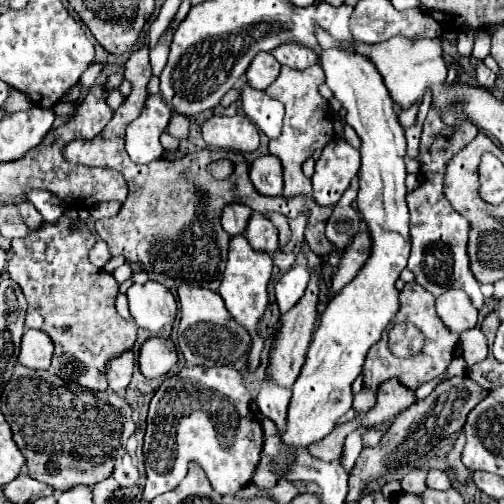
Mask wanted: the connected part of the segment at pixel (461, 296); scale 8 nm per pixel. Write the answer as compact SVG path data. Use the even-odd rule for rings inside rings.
M446 290L436 298L436 312L440 320L456 334L474 328L478 322L478 310L462 290Z

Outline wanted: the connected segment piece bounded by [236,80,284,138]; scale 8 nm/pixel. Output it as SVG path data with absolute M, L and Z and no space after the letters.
M242 80L238 86L240 92L240 110L268 136L276 138L282 128L282 116L284 116L284 106L282 102L268 98L266 92L256 90L248 84L248 80Z

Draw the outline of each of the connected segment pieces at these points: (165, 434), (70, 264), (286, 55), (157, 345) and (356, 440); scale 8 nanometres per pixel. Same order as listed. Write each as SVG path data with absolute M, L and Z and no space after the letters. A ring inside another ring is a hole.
M186 366L178 374L170 376L156 390L150 410L148 428L144 436L144 456L146 456L146 486L144 498L154 500L156 496L174 490L188 474L188 466L196 462L206 472L212 488L222 496L236 496L252 478L262 452L262 428L248 408L250 394L244 386L244 378L232 366L204 368Z
M60 216L56 222L42 222L34 232L28 232L24 238L12 240L12 256L8 260L8 274L22 288L28 310L26 310L26 328L36 328L46 332L54 342L54 356L48 368L50 374L56 374L62 380L80 384L88 390L106 390L106 366L124 350L130 350L136 342L136 326L118 316L114 300L118 294L118 284L112 274L104 268L96 268L88 260L88 250L94 246L96 238L90 232L86 220L70 220Z
M284 44L278 46L274 52L274 58L282 64L282 66L290 66L294 70L306 70L308 66L316 64L318 58L316 54L312 54L312 50L300 46L300 44Z
M152 336L142 344L138 362L140 362L140 372L146 378L160 378L178 362L176 348L172 340Z
M360 426L345 438L340 461L347 472L352 470L363 449L362 434L364 434L367 428L368 427Z

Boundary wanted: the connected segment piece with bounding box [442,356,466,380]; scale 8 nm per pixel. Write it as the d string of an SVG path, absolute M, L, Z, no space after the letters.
M456 356L456 358L450 362L450 366L448 366L448 370L446 370L446 376L444 376L442 380L450 380L450 378L460 376L460 374L464 374L464 372L466 372L466 362L464 362L462 356Z

